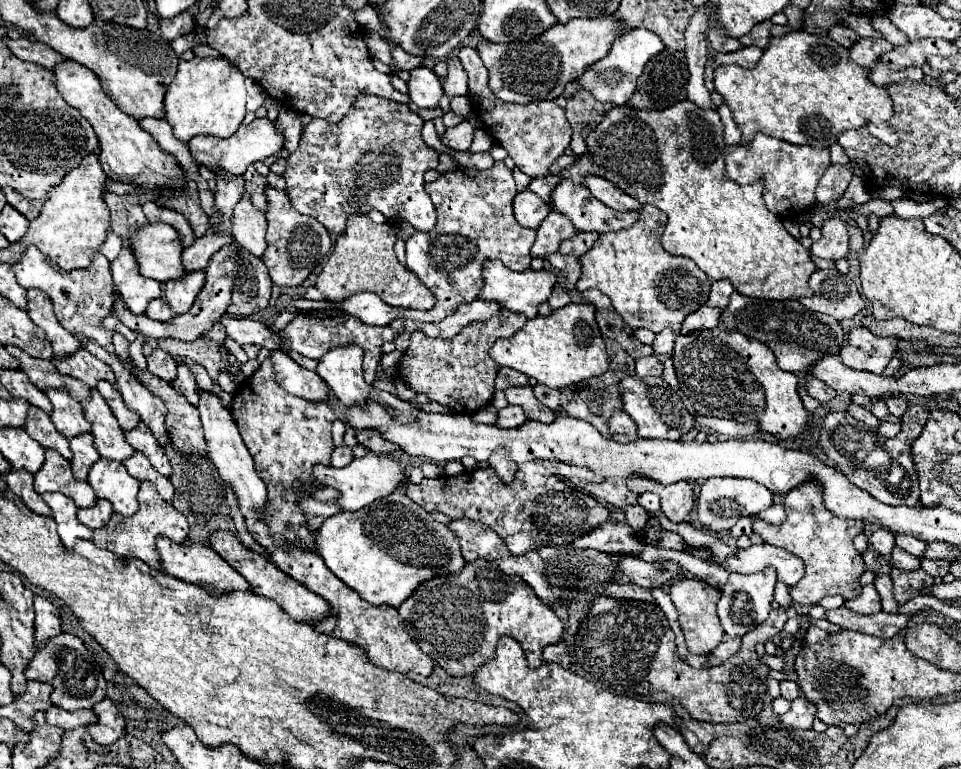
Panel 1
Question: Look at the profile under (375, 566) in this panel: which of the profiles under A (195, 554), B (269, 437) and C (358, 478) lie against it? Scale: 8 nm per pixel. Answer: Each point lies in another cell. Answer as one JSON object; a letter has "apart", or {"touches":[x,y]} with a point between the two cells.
{"A":"apart","B":{"touches":[315,541]},"C":{"touches":[371,502]}}

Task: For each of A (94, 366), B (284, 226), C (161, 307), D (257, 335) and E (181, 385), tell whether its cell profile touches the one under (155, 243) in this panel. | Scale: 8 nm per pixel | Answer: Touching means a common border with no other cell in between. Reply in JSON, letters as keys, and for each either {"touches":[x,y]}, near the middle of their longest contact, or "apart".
{"A":"apart","B":"apart","C":"apart","D":"apart","E":"apart"}

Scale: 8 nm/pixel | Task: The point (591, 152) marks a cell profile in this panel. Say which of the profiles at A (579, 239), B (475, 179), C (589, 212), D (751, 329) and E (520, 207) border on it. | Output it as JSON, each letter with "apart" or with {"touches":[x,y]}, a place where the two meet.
{"A":"apart","B":"apart","C":{"touches":[571,180]},"D":{"touches":[765,298]},"E":"apart"}

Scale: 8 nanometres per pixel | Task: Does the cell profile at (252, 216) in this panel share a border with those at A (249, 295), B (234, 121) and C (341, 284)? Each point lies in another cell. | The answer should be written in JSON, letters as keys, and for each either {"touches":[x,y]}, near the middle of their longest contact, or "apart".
{"A":{"touches":[249,251]},"B":"apart","C":"apart"}

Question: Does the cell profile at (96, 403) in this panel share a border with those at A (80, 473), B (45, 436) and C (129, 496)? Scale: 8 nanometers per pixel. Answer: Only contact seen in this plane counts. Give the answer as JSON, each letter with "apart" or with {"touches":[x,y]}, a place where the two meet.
{"A":{"touches":[94,445]},"B":"apart","C":{"touches":[111,459]}}

